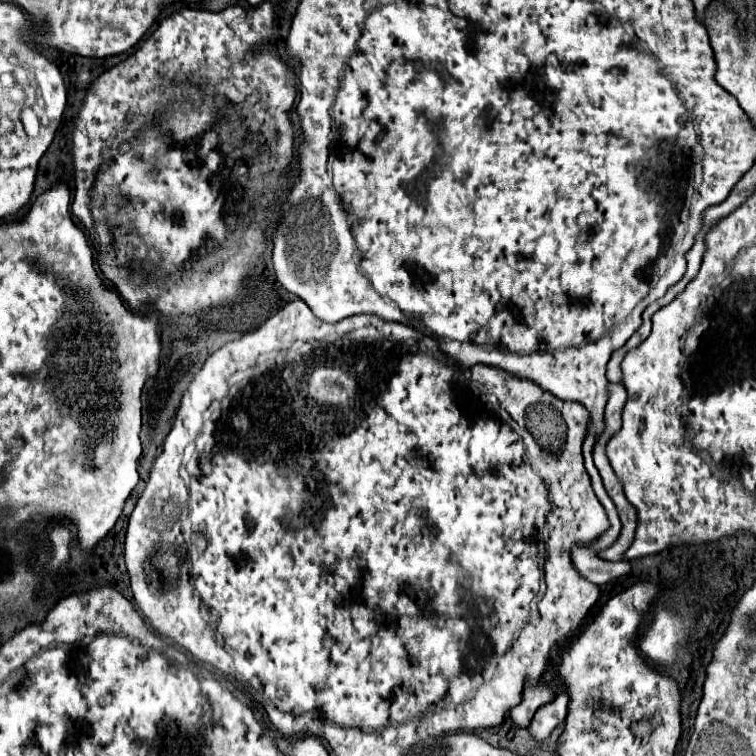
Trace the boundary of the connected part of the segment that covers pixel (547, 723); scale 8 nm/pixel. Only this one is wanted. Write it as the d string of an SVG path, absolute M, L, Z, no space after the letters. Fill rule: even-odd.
M559 691L551 703L543 705L535 713L535 717L533 717L531 725L529 725L531 735L537 741L543 741L557 725L561 725L565 721L565 717L567 717L567 705L569 705L569 695L565 691Z

